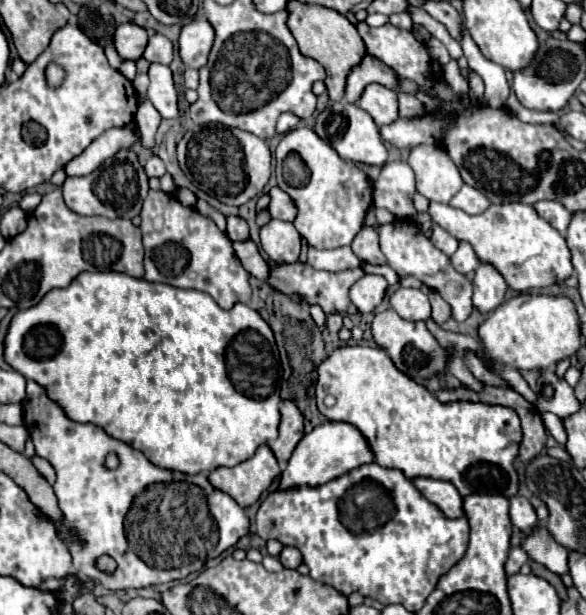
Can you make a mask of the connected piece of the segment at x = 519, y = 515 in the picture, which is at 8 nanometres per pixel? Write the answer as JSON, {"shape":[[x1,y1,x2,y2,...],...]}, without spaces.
{"shape":[[522,496,510,498,510,520,516,528,520,528,524,532,536,526,538,516,528,498,522,498]]}

